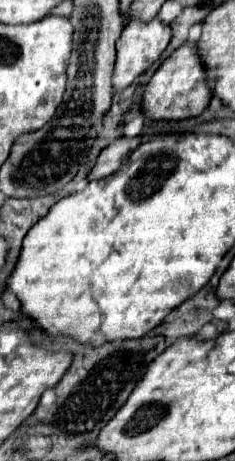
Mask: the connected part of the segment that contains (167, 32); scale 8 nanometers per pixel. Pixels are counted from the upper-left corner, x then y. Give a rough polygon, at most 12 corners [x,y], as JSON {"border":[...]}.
{"border":[[129,20],[117,40],[115,90],[167,48],[171,26]]}

